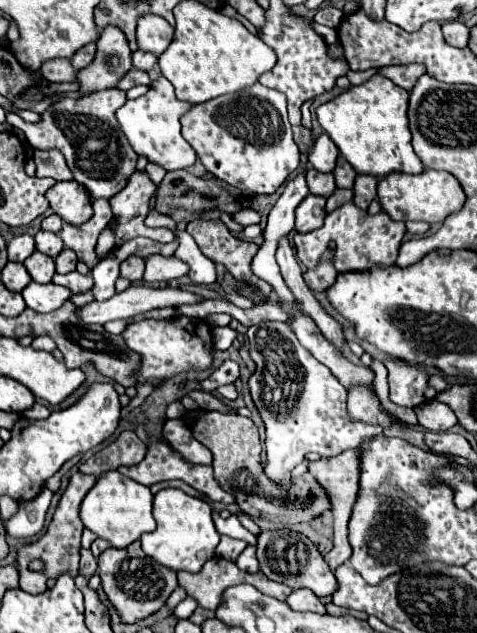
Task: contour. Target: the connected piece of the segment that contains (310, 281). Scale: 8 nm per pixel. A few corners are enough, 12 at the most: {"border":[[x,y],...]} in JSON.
{"border":[[331,253],[315,269],[303,273],[313,291],[325,291],[335,283],[337,269]]}

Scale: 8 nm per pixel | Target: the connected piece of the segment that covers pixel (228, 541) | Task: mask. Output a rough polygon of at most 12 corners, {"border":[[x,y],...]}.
{"border":[[221,537],[217,555],[237,561],[247,547],[245,541]]}

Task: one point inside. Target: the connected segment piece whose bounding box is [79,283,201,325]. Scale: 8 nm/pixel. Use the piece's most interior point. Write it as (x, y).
(138, 299)

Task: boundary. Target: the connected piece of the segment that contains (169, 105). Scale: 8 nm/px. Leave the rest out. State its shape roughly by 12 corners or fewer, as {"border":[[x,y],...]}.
{"border":[[159,77],[117,119],[137,155],[165,171],[197,157],[181,135],[189,109]]}

